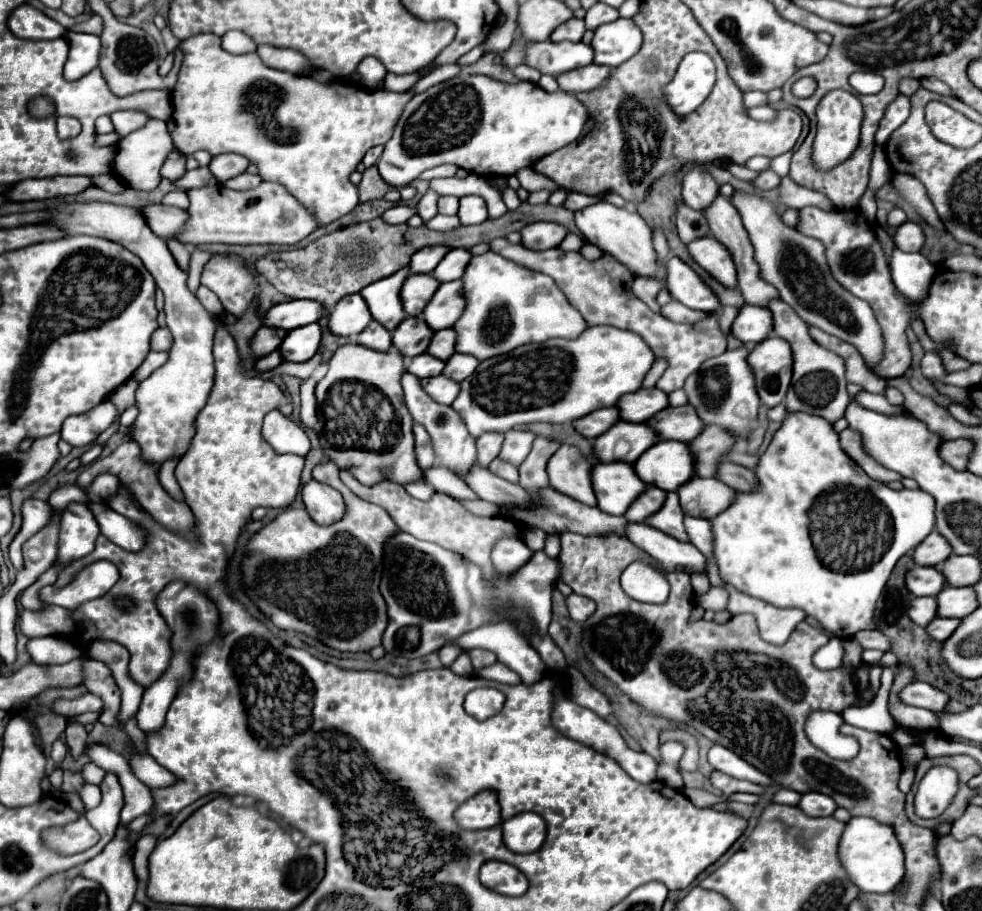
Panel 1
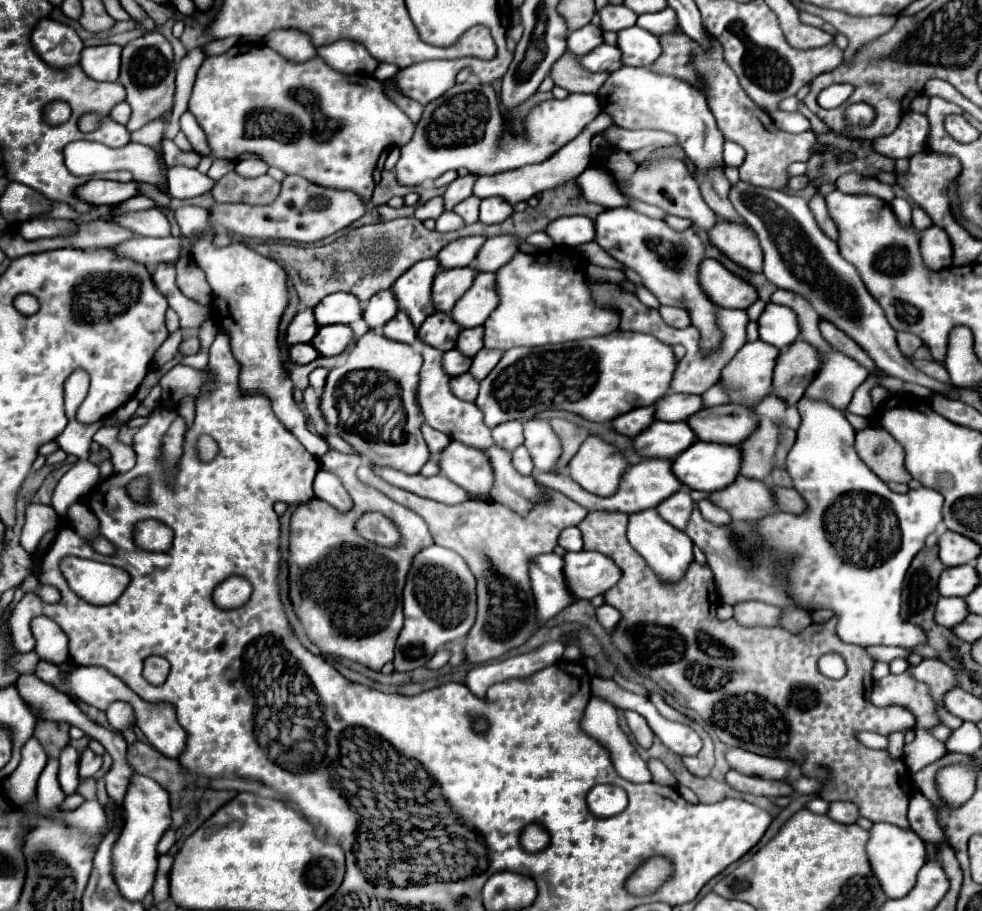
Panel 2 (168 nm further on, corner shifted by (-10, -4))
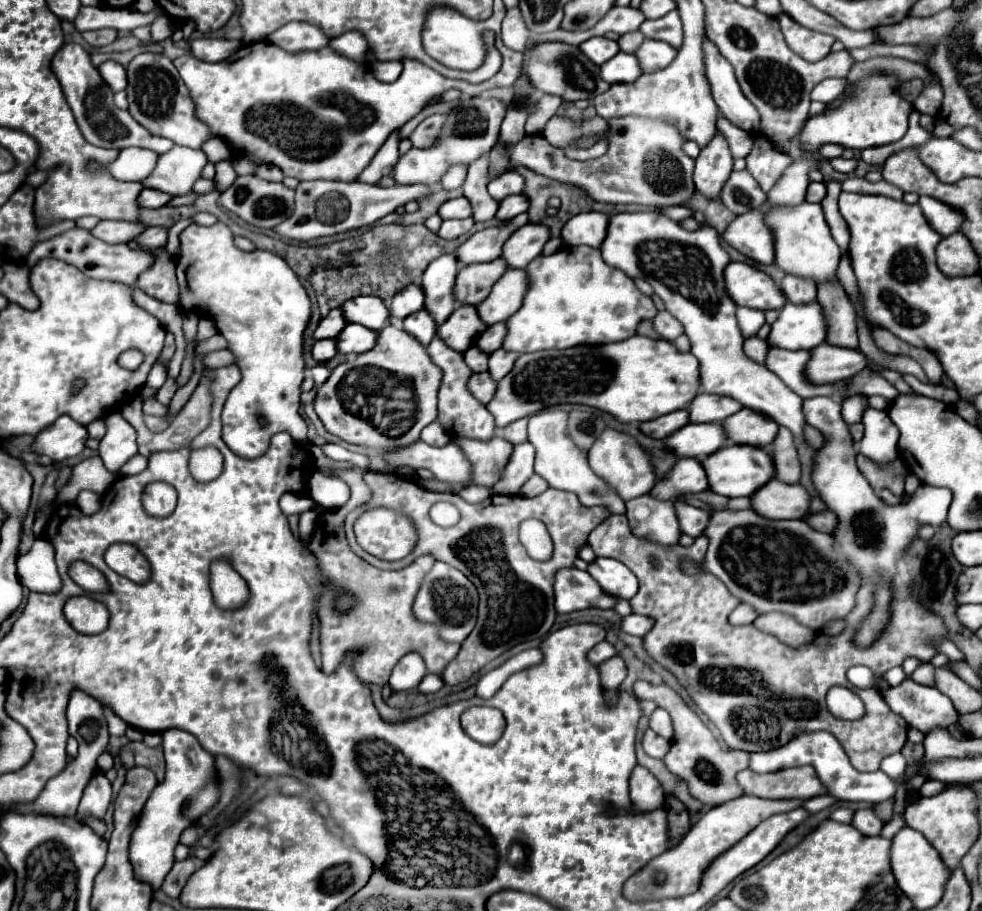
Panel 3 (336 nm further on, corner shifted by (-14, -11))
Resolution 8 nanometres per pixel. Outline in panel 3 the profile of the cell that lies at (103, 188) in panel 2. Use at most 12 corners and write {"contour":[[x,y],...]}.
{"contour":[[142,190],[138,206],[160,208],[172,196],[160,190]]}

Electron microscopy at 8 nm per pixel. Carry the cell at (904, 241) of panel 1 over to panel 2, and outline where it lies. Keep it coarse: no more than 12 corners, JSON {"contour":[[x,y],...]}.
{"contour":[[932,225],[920,235],[924,263],[952,267],[952,243]]}

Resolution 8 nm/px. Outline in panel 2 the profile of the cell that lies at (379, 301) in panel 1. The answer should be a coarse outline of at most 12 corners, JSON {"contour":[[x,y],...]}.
{"contour":[[438,259],[418,261],[392,285],[414,327],[436,311]]}

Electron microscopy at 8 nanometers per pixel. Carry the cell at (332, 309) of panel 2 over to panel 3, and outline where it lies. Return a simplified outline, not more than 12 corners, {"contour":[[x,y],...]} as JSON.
{"contour":[[376,296],[346,300],[340,310],[346,322],[380,332],[388,308]]}

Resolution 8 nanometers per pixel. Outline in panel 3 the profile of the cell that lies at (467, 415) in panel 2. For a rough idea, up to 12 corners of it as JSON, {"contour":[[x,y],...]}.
{"contour":[[426,346],[442,370],[438,422],[454,436],[488,442],[494,416],[466,388],[460,352]]}

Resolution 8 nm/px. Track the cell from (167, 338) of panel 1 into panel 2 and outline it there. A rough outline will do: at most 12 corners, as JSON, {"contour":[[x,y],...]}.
{"contour":[[188,337],[180,345],[184,355],[200,351],[200,339]]}

